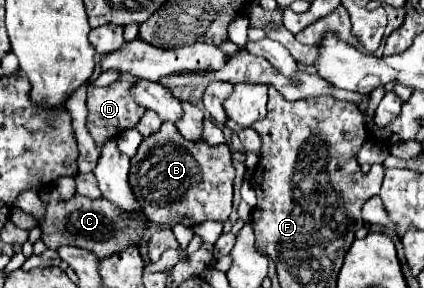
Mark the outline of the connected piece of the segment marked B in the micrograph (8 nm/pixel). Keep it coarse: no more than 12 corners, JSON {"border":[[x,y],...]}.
{"border":[[172,122],[142,142],[130,186],[168,228],[226,222],[226,144],[186,142]]}

